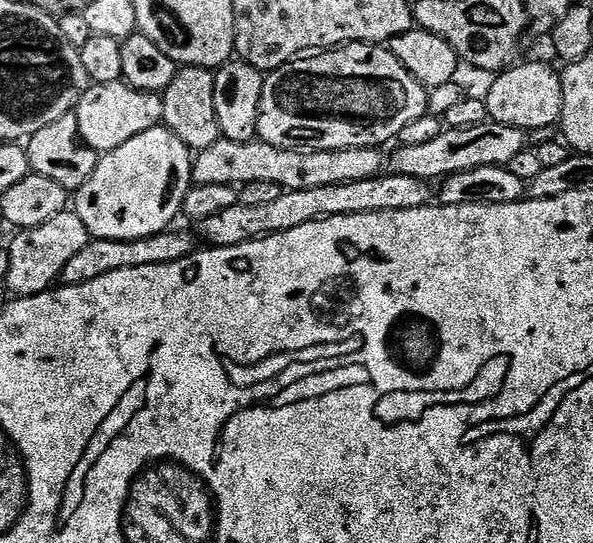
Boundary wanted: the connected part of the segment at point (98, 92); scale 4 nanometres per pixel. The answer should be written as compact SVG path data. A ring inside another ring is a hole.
M122 80L113 84L91 84L83 91L73 112L77 116L77 128L84 144L102 156L121 148L121 144L133 140L133 136L141 136L141 132L149 132L160 125L163 120L163 95L138 90Z

